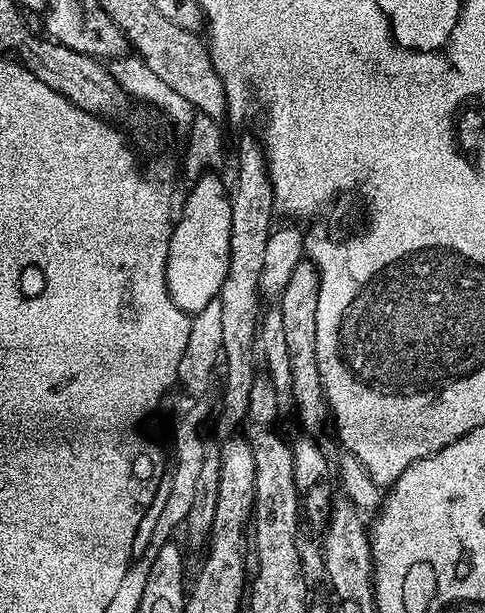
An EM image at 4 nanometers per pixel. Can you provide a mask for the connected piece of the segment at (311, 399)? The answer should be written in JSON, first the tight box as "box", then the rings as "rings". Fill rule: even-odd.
{"box":[279,260,331,430],"rings":[[[302,260],[291,273],[287,286],[279,295],[283,316],[284,339],[287,340],[291,364],[291,384],[297,418],[309,430],[321,430],[331,418],[329,401],[325,399],[325,384],[319,376],[319,356],[315,348],[315,312],[319,306],[321,276],[312,261]]]}

